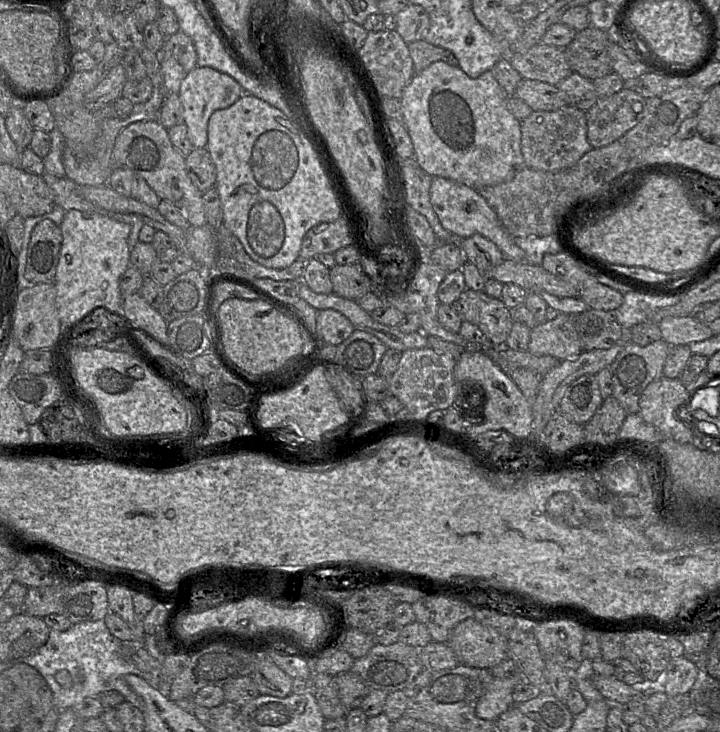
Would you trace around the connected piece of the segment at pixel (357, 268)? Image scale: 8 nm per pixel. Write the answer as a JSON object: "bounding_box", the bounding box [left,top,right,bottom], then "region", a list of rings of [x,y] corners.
{"bounding_box":[329,262,374,300],"region":[[[359,262],[351,265],[336,264],[330,269],[329,276],[333,293],[349,300],[357,300],[374,290],[374,283],[364,273]]]}

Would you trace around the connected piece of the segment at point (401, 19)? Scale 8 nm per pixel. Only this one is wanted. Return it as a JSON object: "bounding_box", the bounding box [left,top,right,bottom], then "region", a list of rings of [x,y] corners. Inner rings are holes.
{"bounding_box":[395,3,430,44],"region":[[[409,3],[395,17],[395,30],[407,44],[424,38],[429,28],[430,17],[422,6]]]}

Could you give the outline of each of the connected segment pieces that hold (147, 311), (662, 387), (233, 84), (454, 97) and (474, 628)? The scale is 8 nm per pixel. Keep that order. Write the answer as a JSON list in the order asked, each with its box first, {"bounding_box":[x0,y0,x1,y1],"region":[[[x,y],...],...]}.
[{"bounding_box":[122,292,169,346],"region":[[[135,292],[123,298],[122,314],[133,325],[133,328],[142,329],[149,336],[164,346],[169,346],[167,322],[157,309],[151,307],[146,300]]]},{"bounding_box":[639,376,693,443],"region":[[[662,376],[652,381],[639,399],[639,414],[649,424],[658,428],[665,439],[691,443],[693,432],[680,420],[689,398],[686,386],[679,379]]]},{"bounding_box":[178,66,244,148],"region":[[[196,66],[187,72],[180,84],[178,97],[182,105],[183,123],[194,148],[206,148],[207,128],[211,115],[234,104],[244,94],[240,84],[229,75],[210,67]]]},{"bounding_box":[400,61,526,191],"region":[[[436,61],[415,73],[400,97],[403,125],[413,145],[413,158],[432,177],[443,177],[477,191],[510,181],[526,168],[521,152],[521,121],[507,107],[507,96],[494,78],[492,70],[471,79],[458,66]]]},{"bounding_box":[446,617,507,669],"region":[[[473,617],[459,622],[450,632],[446,643],[457,656],[459,664],[473,668],[491,669],[507,658],[507,634],[501,634]]]}]

